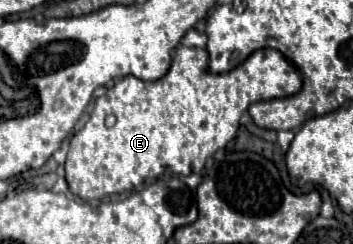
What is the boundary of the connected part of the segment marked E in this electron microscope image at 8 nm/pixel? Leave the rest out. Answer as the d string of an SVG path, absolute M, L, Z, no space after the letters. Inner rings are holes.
M178 46L164 78L144 82L126 76L96 100L90 120L70 140L66 158L70 192L82 200L102 200L110 194L132 192L146 178L165 172L200 174L204 162L236 136L240 116L252 102L286 98L300 88L298 68L278 50L256 50L234 70L212 74L204 48Z

